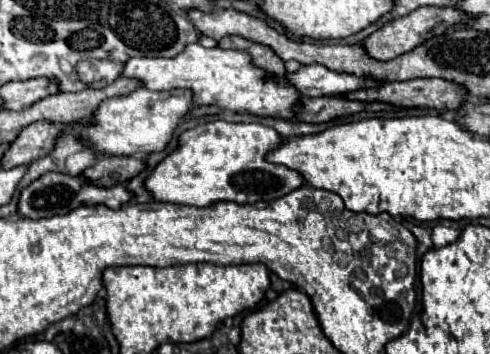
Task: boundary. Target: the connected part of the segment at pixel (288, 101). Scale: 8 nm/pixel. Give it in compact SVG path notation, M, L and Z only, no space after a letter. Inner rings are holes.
M192 43L182 51L182 55L176 55L174 59L130 59L124 67L122 77L140 79L146 89L152 91L170 91L170 89L192 89L194 91L194 103L198 105L216 105L224 111L234 113L252 113L256 117L280 117L280 119L292 119L294 117L294 105L300 103L298 89L290 83L286 77L278 77L274 73L268 73L252 63L252 57L246 51L238 49L206 49L198 43Z

